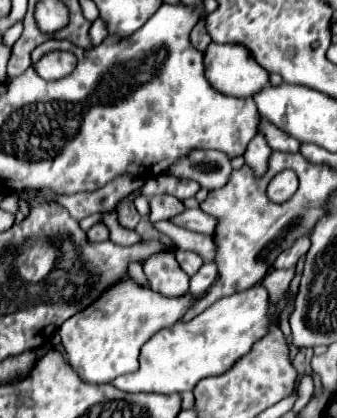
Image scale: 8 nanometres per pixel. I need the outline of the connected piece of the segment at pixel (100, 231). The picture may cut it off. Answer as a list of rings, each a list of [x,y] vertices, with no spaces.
[[[95,224],[93,228],[89,228],[87,238],[89,238],[91,242],[103,242],[103,240],[109,240],[109,228],[107,228],[105,224]]]

